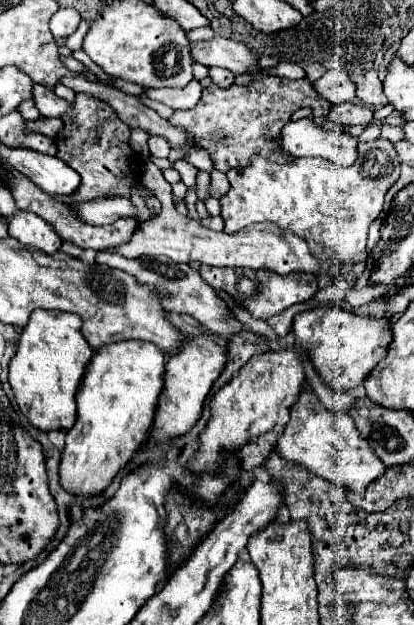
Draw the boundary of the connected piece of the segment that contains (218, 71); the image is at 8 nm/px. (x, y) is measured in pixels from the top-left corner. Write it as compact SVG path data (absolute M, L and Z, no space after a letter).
M209 68L209 78L221 88L229 88L235 82L235 74L227 68Z

